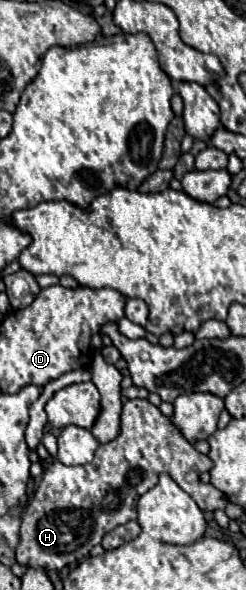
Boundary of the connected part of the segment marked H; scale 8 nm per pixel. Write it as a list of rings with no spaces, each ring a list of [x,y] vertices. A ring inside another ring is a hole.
[[[130,399],[122,409],[120,435],[100,445],[92,463],[66,467],[54,459],[54,463],[44,469],[34,499],[22,515],[16,561],[26,567],[56,571],[84,561],[106,533],[138,517],[134,511],[136,499],[156,485],[160,473],[168,473],[200,509],[224,509],[228,503],[226,495],[214,489],[214,485],[200,481],[200,475],[210,471],[212,465],[210,457],[198,453],[158,407],[148,399]]]

